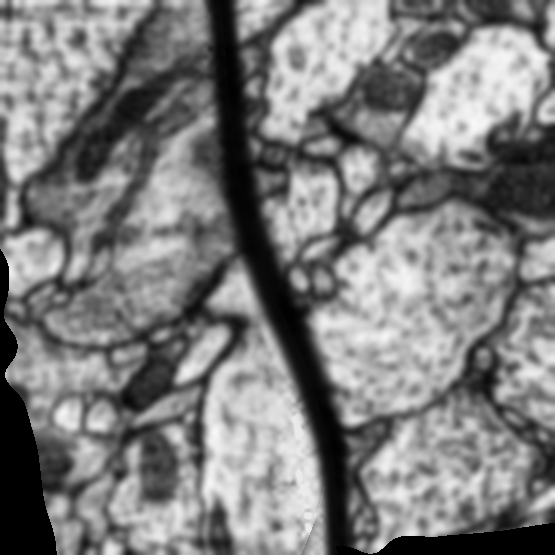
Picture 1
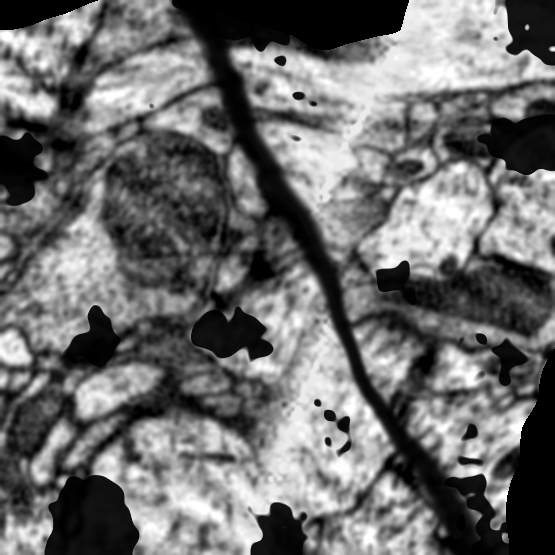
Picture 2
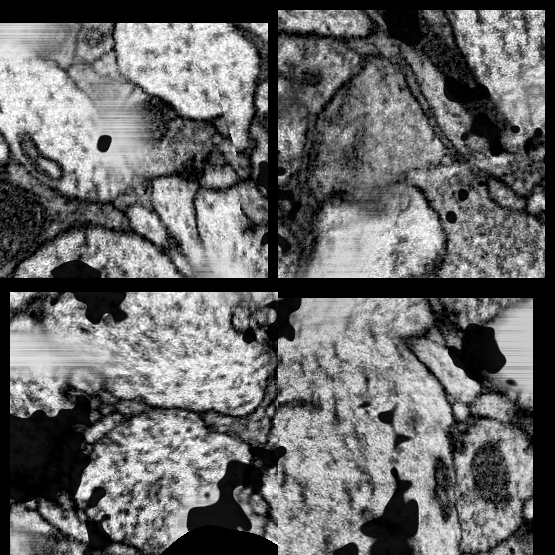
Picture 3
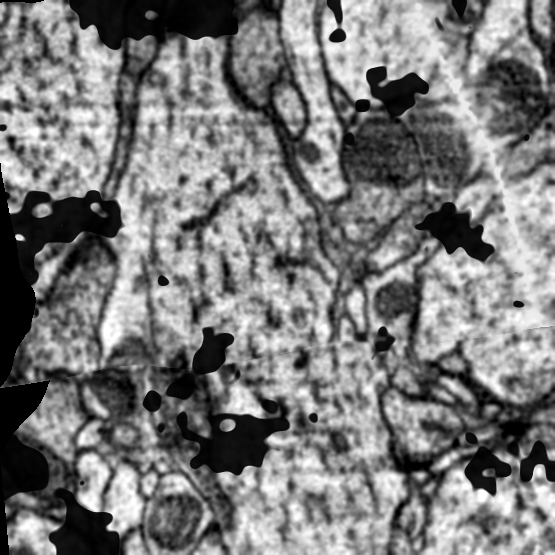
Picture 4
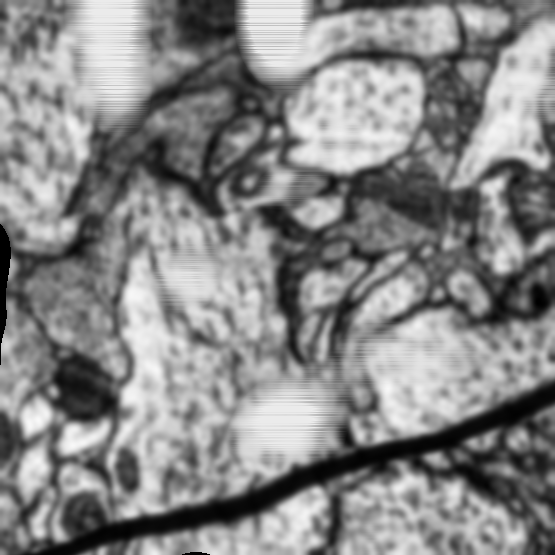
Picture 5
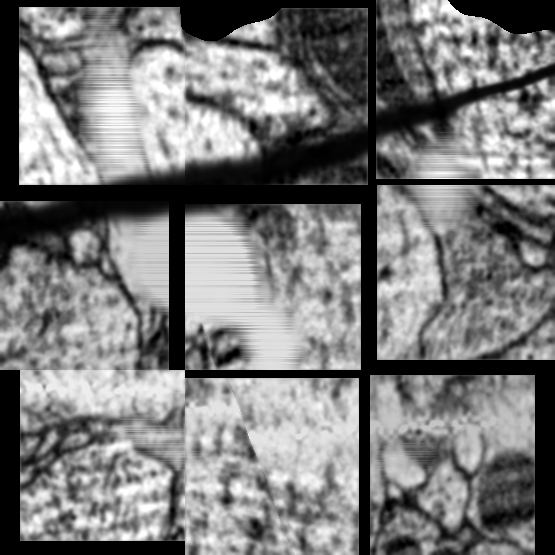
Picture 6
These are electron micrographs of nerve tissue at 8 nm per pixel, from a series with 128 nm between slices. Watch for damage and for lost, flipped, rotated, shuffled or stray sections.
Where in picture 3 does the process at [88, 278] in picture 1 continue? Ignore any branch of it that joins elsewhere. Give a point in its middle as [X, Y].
[504, 196]

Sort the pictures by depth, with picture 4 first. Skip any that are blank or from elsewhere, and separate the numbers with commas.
4, 5, 6, 3, 1, 2

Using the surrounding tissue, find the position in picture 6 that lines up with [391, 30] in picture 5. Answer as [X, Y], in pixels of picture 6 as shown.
[164, 16]

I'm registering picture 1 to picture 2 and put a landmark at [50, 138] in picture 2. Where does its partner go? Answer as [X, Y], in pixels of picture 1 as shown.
[95, 104]

